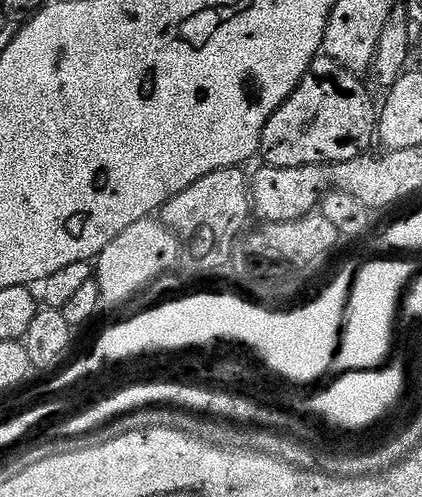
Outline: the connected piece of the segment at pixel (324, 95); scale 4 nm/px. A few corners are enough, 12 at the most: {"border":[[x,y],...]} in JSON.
{"border":[[317,56],[262,130],[270,168],[345,164],[377,139],[377,101]]}

